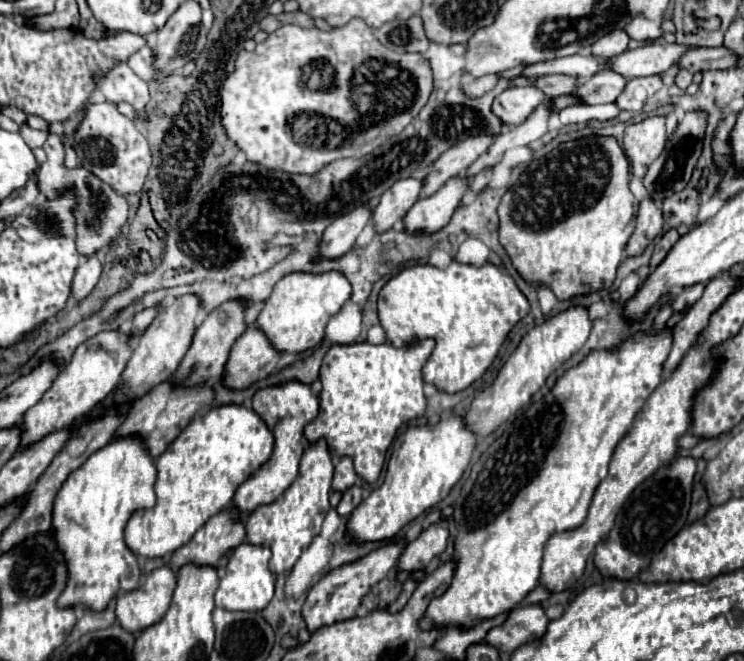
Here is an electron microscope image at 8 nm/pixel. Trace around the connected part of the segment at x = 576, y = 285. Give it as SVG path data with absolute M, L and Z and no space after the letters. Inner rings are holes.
M588 135L558 145L548 155L534 159L500 201L500 243L516 271L528 283L546 283L558 299L586 293L588 287L610 287L622 261L624 247L634 231L638 199L630 187L630 159L614 137Z

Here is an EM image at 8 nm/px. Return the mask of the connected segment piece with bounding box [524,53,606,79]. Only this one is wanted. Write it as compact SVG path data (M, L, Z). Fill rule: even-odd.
M572 55L572 57L560 57L554 61L534 63L524 71L526 79L548 75L548 73L562 73L562 75L574 75L574 77L592 77L600 67L606 67L604 63L598 63L594 55Z

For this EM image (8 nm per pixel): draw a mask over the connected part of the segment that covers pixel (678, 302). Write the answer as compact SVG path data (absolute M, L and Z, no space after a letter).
M696 283L694 287L684 287L682 293L674 299L674 311L684 311L684 309L688 309L690 305L694 305L694 303L700 299L704 287L706 287L704 283Z

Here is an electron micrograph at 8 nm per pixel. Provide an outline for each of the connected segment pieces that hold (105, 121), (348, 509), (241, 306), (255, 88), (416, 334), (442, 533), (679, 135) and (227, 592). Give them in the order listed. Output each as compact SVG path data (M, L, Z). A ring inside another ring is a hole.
M92 101L84 111L80 125L74 131L74 141L78 163L98 179L108 183L118 195L130 195L142 189L146 173L152 163L148 141L140 127L134 123L134 119L122 115L114 103Z
M348 489L348 491L342 493L342 501L340 501L340 505L338 505L336 511L340 513L340 517L344 517L344 515L350 515L354 509L356 509L356 507L352 505L352 493L350 493L350 489Z
M230 299L218 309L214 309L212 313L208 313L208 317L196 329L194 341L170 381L182 383L182 385L200 385L200 383L216 385L224 375L224 367L230 357L232 345L242 337L246 329L248 325L246 325L246 301L244 299Z
M352 19L348 25L338 27L330 33L320 31L320 29L302 29L296 25L284 25L280 29L276 29L274 33L268 35L266 41L258 43L256 49L252 53L248 51L240 51L238 59L236 59L236 69L234 73L224 81L222 87L222 125L226 127L228 137L240 147L244 149L246 157L262 167L268 169L278 169L278 171L288 171L288 173L316 173L320 171L324 165L342 159L342 157L362 157L368 155L370 151L374 151L378 145L382 145L386 139L398 135L416 115L418 111L426 105L428 97L432 91L432 69L430 63L424 55L420 53L394 53L386 47L382 47L382 43L378 43L376 35L372 33L372 29L362 21L362 19ZM330 119L338 121L340 125L348 127L348 129L330 129Z
M452 261L446 269L438 269L434 265L412 265L394 275L378 295L378 315L380 323L386 331L386 337L394 347L402 347L414 339L432 337L436 347L430 359L424 365L424 381L434 383L440 391L456 393L470 387L476 379L484 375L494 357L498 355L500 345L504 343L508 331L530 311L528 299L518 289L512 275L504 273L498 265L486 263L482 267L464 265Z
M438 519L428 529L424 529L418 535L418 539L414 539L414 543L408 543L404 555L398 561L400 569L404 571L424 569L434 557L444 553L444 549L448 547L448 539L450 539L448 523L444 519Z
M688 111L684 115L684 119L680 121L680 125L676 127L676 131L670 135L670 139L666 141L664 151L660 153L660 157L650 165L646 177L644 177L644 185L646 191L652 199L656 199L656 203L660 205L668 195L682 191L690 177L692 177L692 169L698 163L698 157L702 155L702 145L704 145L704 135L706 135L706 111Z
M250 543L238 545L228 561L226 575L222 577L216 591L216 607L224 607L228 611L262 611L274 597L274 575L268 569L268 559L268 547Z

